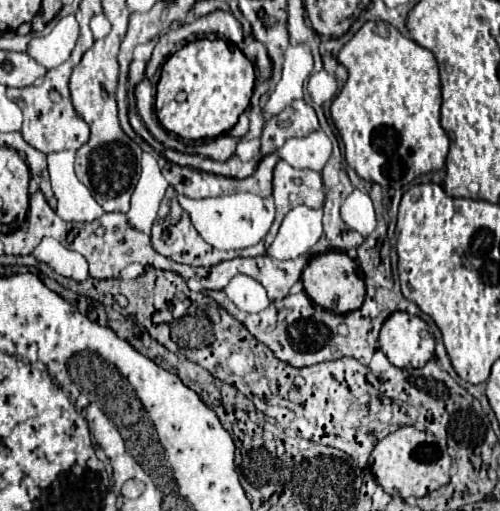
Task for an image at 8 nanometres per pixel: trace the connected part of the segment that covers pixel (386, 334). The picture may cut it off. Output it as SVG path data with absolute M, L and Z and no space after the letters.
M395 312L381 328L379 346L393 366L423 368L433 358L435 338L419 316Z

